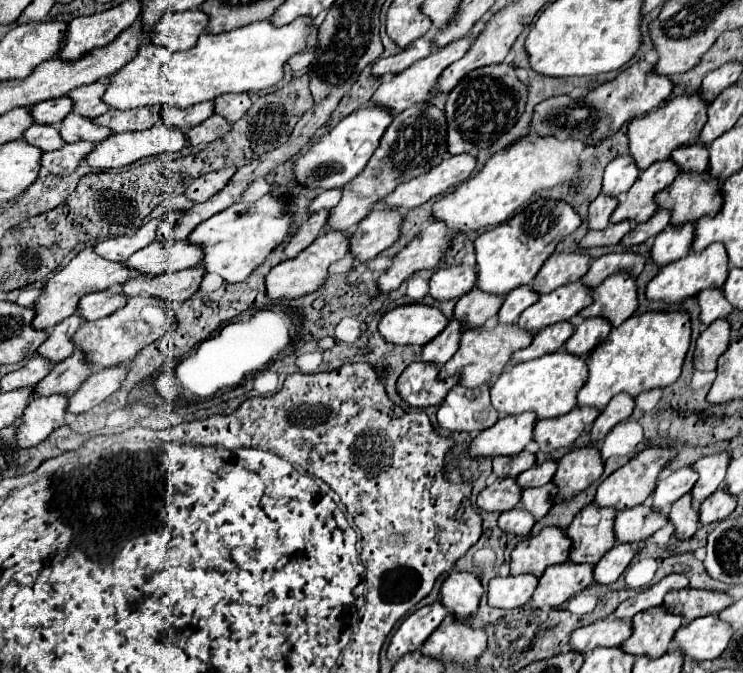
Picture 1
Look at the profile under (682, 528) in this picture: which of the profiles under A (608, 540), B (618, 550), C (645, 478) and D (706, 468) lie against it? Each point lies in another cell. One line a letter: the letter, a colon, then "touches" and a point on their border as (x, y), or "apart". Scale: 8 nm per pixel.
A: apart
B: apart
C: apart
D: touches (691, 502)

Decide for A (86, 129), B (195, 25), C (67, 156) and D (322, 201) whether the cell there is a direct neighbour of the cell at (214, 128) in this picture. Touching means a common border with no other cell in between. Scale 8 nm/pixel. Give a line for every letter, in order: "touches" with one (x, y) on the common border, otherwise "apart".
A: apart
B: apart
C: apart
D: apart

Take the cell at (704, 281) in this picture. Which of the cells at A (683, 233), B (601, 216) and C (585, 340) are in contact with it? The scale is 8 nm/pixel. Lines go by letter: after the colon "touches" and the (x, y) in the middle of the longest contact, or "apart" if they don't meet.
A: touches (676, 260)
B: apart
C: apart

